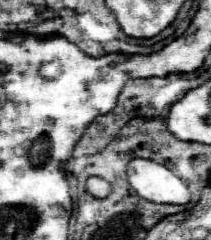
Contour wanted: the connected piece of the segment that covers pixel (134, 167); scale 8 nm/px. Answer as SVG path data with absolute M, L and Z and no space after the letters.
M133 159L127 165L127 177L139 197L151 203L187 205L193 199L191 185L179 179L165 165L151 159Z

